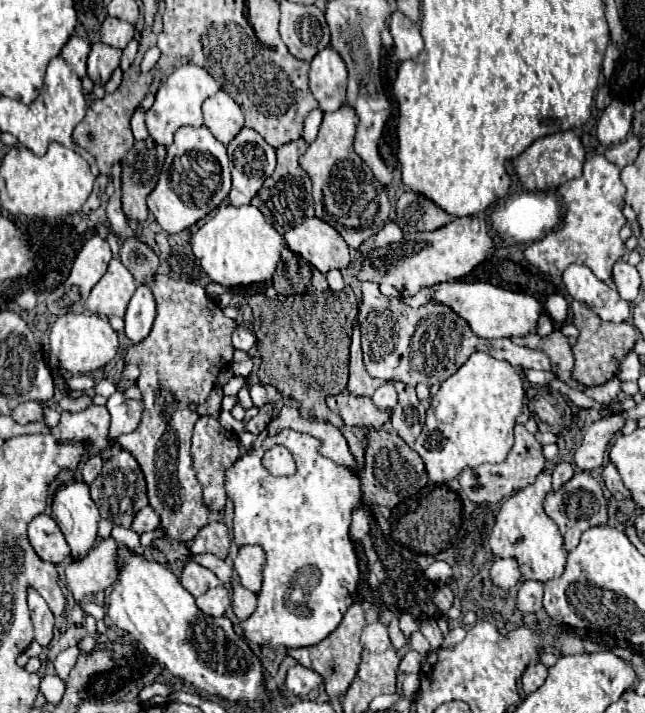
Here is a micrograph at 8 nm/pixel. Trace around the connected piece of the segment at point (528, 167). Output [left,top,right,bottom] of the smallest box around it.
[512,130,584,190]

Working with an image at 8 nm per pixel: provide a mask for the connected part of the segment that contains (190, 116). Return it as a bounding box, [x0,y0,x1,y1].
[146,64,220,146]

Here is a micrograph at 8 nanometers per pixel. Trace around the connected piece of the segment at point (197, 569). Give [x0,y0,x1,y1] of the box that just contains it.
[180,562,220,598]

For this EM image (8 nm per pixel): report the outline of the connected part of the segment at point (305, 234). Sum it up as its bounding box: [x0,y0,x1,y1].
[284,218,350,274]

